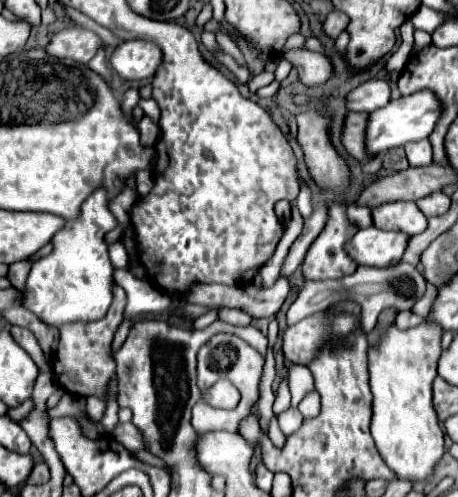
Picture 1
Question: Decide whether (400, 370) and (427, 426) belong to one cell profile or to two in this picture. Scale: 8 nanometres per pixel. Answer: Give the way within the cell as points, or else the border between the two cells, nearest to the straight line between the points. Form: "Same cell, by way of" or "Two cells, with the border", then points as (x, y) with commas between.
Same cell, by way of (401, 411)

